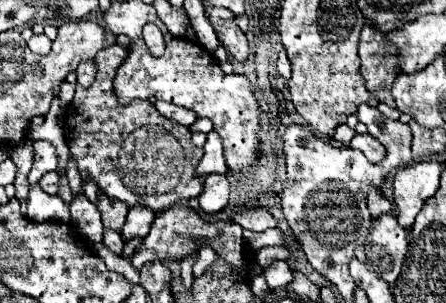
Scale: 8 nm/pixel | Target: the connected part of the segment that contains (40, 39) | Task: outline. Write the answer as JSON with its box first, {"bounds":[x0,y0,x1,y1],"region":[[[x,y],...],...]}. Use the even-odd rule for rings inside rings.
{"bounds":[29,35,51,55],"region":[[[33,35],[29,41],[29,49],[33,53],[39,53],[39,55],[47,55],[47,51],[51,51],[51,39],[47,35]]]}

